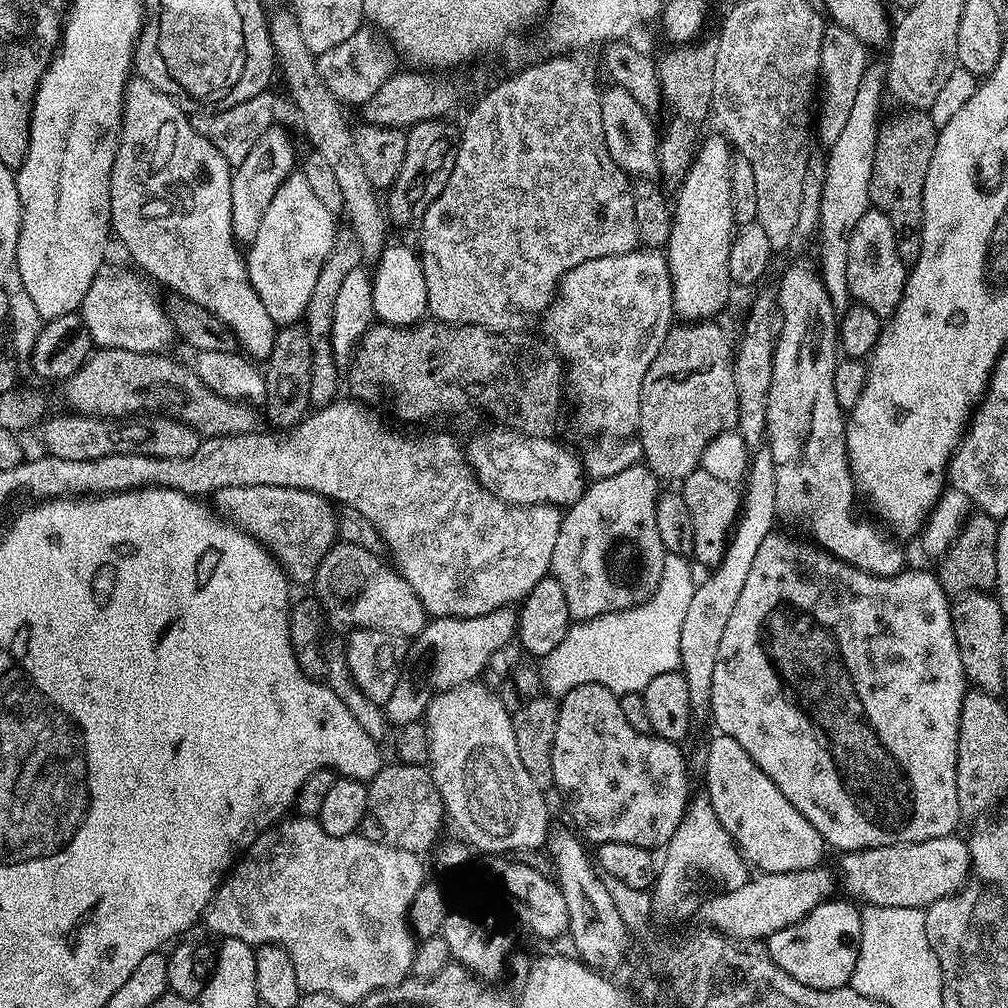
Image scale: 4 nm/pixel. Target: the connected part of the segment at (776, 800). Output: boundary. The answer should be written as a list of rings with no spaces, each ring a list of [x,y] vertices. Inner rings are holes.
[[[717,733],[708,746],[704,788],[723,829],[755,869],[796,873],[821,865],[826,845],[818,830],[798,813],[782,790],[729,735]]]

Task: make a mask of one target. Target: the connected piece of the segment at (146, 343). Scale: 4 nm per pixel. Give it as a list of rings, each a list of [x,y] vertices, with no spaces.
[[[105,263],[98,274],[94,274],[94,282],[90,282],[90,290],[86,290],[78,314],[83,318],[86,330],[90,330],[96,348],[163,353],[167,349],[164,347],[174,340],[168,313],[164,311],[161,297],[152,293],[153,285],[139,271],[128,268]]]

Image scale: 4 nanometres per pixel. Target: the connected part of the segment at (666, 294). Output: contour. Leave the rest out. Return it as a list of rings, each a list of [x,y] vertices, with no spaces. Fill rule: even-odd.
[[[641,247],[635,252],[603,256],[574,266],[574,270],[560,277],[558,295],[543,313],[543,320],[543,339],[556,349],[561,361],[566,362],[566,392],[576,403],[577,426],[584,432],[596,432],[592,434],[631,437],[640,426],[642,378],[646,378],[650,362],[654,362],[666,334],[674,326],[667,255],[655,248]]]

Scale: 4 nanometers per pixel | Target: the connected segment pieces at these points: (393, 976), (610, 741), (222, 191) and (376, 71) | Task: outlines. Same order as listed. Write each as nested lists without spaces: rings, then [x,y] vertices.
[[[285,818],[267,828],[232,865],[228,875],[220,881],[220,887],[212,895],[208,909],[204,911],[202,924],[205,924],[210,931],[217,932],[220,938],[241,939],[251,946],[279,944],[286,950],[286,954],[290,954],[290,962],[294,962],[294,978],[298,978],[301,993],[334,994],[334,998],[338,998],[346,1006],[354,1006],[378,990],[409,979],[417,941],[414,939],[412,929],[408,927],[408,911],[410,902],[414,902],[414,894],[418,894],[422,883],[420,875],[423,874],[424,868],[420,865],[420,860],[421,857],[417,853],[379,844],[362,834],[334,838],[326,834],[326,830],[322,830],[320,821],[316,818]]]
[[[579,684],[559,697],[552,756],[554,788],[564,795],[568,812],[576,823],[575,831],[589,845],[631,842],[633,846],[660,850],[667,845],[674,830],[678,830],[678,822],[682,822],[690,803],[688,764],[677,741],[634,730],[623,717],[619,702],[617,693],[597,684]]]
[[[129,79],[124,92],[120,141],[110,174],[110,214],[115,239],[124,243],[125,250],[132,255],[131,263],[145,277],[151,278],[157,285],[165,284],[169,293],[184,296],[190,302],[210,310],[210,314],[226,322],[228,329],[236,335],[239,347],[253,361],[264,362],[274,346],[278,326],[270,314],[266,314],[262,300],[252,289],[245,257],[239,252],[238,241],[232,234],[232,173],[233,169],[226,158],[222,158],[220,151],[205,136],[196,132],[189,113],[179,108],[166,94],[150,86],[150,82]]]
[[[361,26],[354,34],[350,34],[350,38],[346,38],[346,42],[341,42],[339,46],[330,46],[330,50],[319,53],[316,56],[316,65],[330,94],[334,94],[341,105],[363,106],[374,94],[378,94],[378,90],[382,90],[384,83],[397,71],[396,60],[398,61],[397,53],[389,47],[379,31]]]

